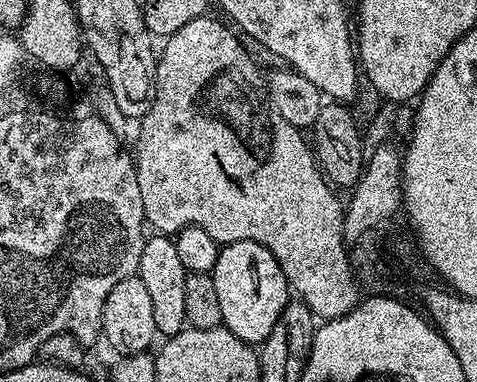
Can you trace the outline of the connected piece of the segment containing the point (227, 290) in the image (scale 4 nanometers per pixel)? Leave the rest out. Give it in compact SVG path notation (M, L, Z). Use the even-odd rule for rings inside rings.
M234 241L225 243L218 253L218 261L211 271L214 289L218 292L218 301L222 308L222 324L228 328L234 337L253 345L263 344L266 337L270 337L270 329L278 321L282 309L290 301L290 288L278 261L262 244L254 241Z

